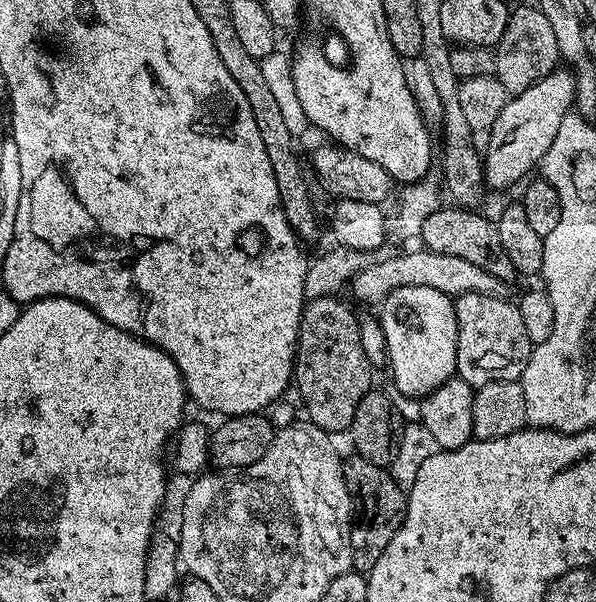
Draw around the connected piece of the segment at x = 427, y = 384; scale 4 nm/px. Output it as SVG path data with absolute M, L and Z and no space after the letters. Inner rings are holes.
M400 288L380 303L388 368L402 395L425 397L456 375L456 309L454 299L432 288Z

